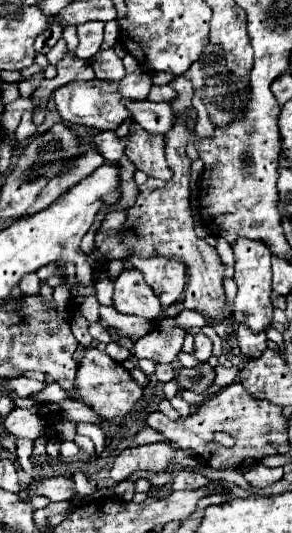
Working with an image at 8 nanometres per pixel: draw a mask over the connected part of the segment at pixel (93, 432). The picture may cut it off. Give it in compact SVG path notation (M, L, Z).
M81 422L81 424L77 424L77 432L89 436L89 438L95 442L97 454L105 452L105 436L103 436L103 432L101 432L95 424L85 424L85 422Z

